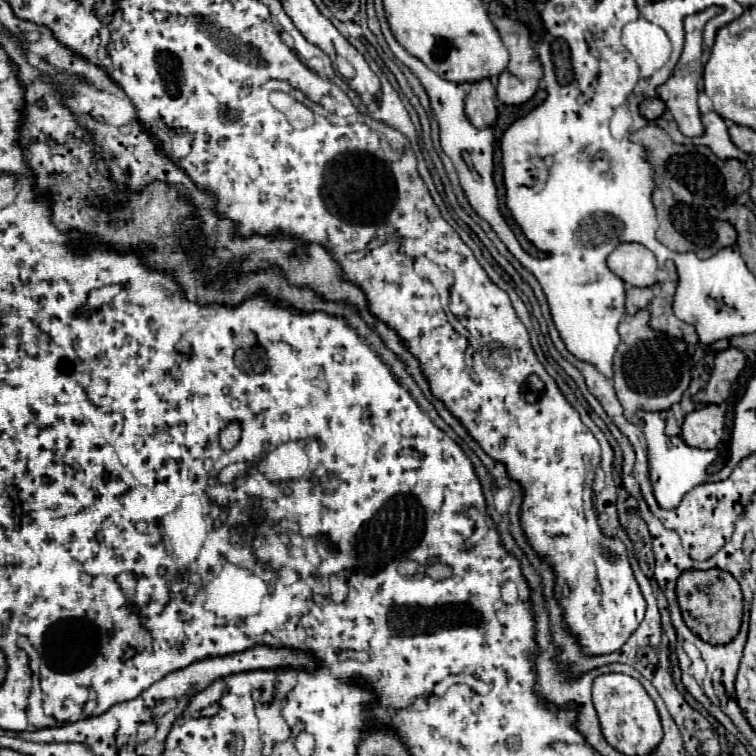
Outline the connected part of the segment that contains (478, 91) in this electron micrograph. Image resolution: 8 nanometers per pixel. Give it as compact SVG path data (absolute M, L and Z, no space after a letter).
M490 79L472 83L470 93L466 97L466 117L478 129L490 127L496 121L496 117L498 117L496 89Z

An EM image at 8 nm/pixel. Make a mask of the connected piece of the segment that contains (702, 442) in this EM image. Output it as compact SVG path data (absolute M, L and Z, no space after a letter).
M706 405L686 415L682 425L682 439L690 447L714 449L724 433L724 413L718 405Z

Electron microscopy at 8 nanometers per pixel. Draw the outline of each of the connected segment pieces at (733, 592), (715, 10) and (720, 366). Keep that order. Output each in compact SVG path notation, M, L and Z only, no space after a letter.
M722 569L688 570L680 575L676 585L682 617L690 631L710 645L730 643L742 625L742 591L739 583Z
M710 7L698 15L690 15L684 19L684 31L686 31L686 43L684 43L684 51L682 51L682 57L678 61L678 65L674 67L674 73L672 77L660 85L656 91L658 91L658 97L666 103L668 111L672 113L674 121L678 123L680 131L686 135L686 137L700 137L704 133L704 123L702 123L702 117L700 117L700 111L698 111L698 81L702 77L702 31L704 31L704 25L706 21L710 21L712 17L716 17L718 13L722 11L722 7Z
M726 349L720 351L714 359L714 367L712 367L712 375L710 381L706 385L706 393L708 393L708 401L720 403L730 395L732 383L736 381L738 373L744 369L746 357L740 349Z

